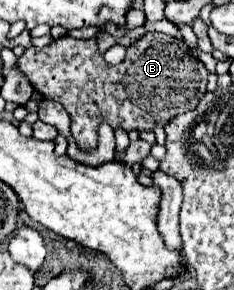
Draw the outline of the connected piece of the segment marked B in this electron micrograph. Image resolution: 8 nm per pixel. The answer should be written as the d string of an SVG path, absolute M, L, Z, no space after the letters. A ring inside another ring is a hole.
M148 32L136 44L132 44L128 48L124 62L118 66L110 66L104 62L94 38L76 40L64 36L54 40L46 48L26 48L24 56L20 56L18 68L30 78L30 84L34 86L34 90L42 94L42 98L56 98L60 104L66 106L72 118L72 136L84 150L96 148L96 128L100 126L100 122L108 122L112 128L124 128L126 132L154 130L156 124L166 126L168 120L172 120L172 116L196 108L196 100L200 100L200 96L206 92L208 78L208 70L200 60L190 56L190 52L184 46L180 46L180 42L170 42L170 36L160 32Z

